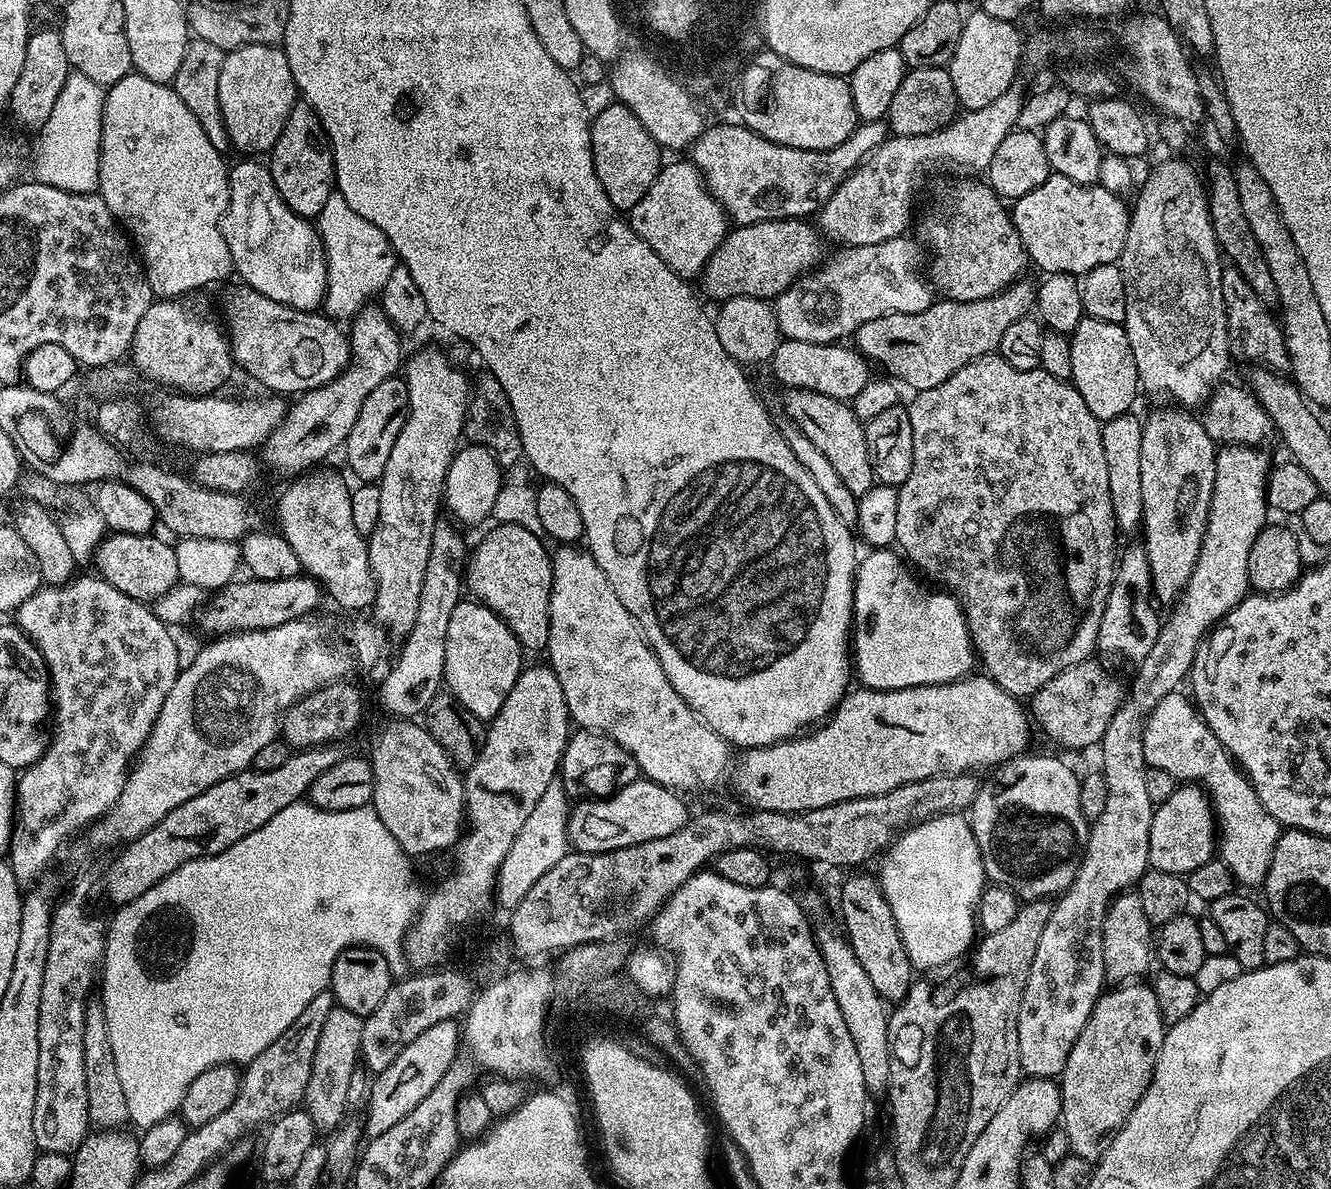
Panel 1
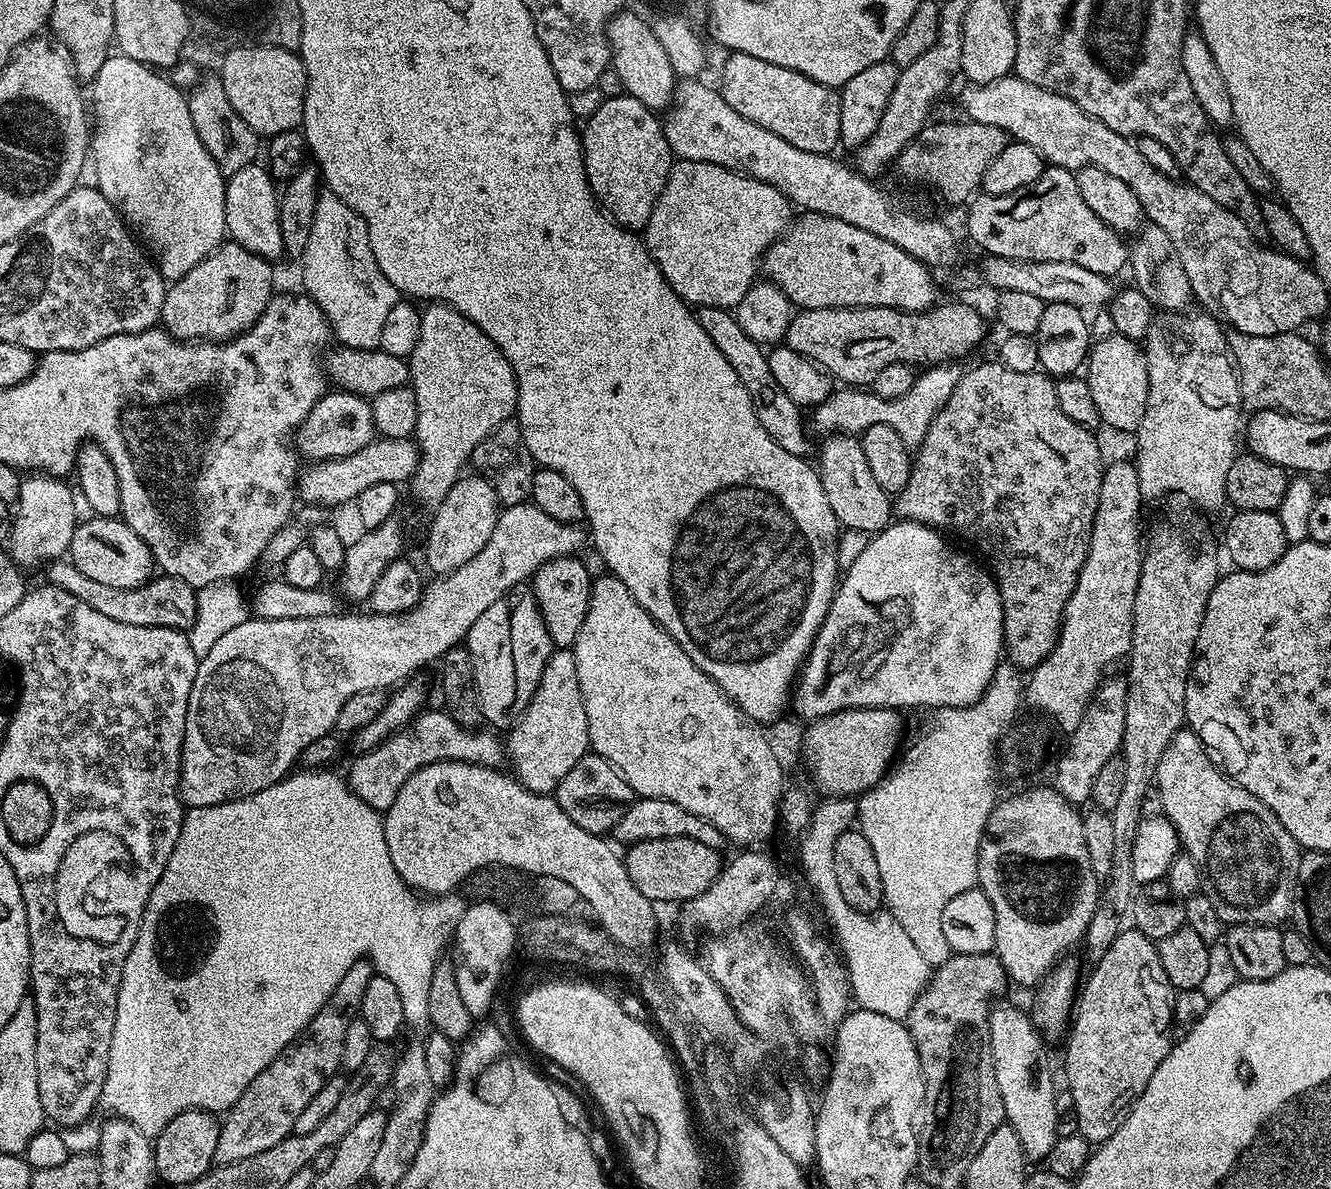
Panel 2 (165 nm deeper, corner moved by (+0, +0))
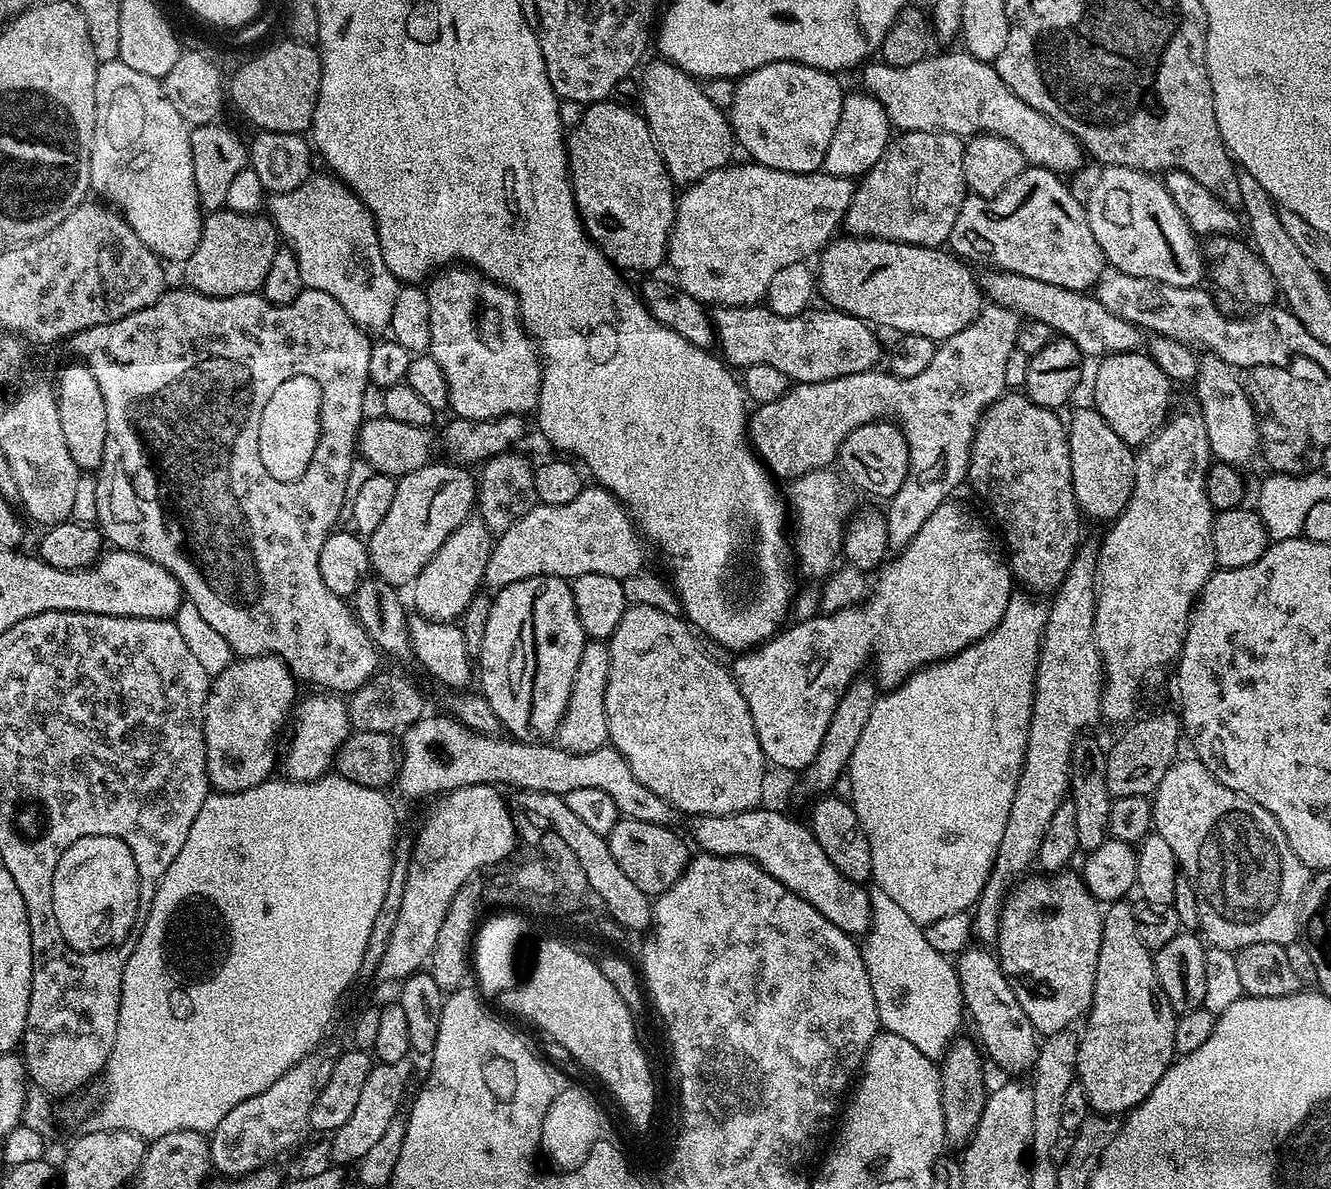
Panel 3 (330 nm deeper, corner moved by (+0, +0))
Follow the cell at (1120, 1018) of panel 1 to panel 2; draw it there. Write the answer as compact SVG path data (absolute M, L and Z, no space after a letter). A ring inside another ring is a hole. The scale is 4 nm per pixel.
M1134 926L1125 927L1117 934L1117 937L1114 938L1114 942L1110 943L1110 948L1106 950L1106 954L1102 955L1101 961L1095 964L1090 972L1092 973L1090 973L1089 976L1087 973L1086 979L1079 989L1074 1015L1070 1021L1070 1027L1066 1032L1068 1045L1064 1048L1064 1072L1068 1075L1066 1086L1072 1095L1072 1112L1074 1113L1075 1131L1079 1133L1079 1135L1086 1137L1089 1144L1099 1146L1110 1138L1110 1134L1114 1134L1114 1130L1118 1130L1118 1126L1128 1114L1128 1109L1132 1107L1132 1103L1140 1097L1142 1090L1146 1090L1146 1082L1150 1082L1150 1078L1154 1078L1154 1070L1158 1070L1162 1058L1166 1058L1170 1047L1168 1027L1173 1027L1174 1024L1172 1018L1174 989L1170 978L1166 978L1166 970L1162 970L1159 947L1157 947L1150 938L1146 938L1146 934L1142 934Z

